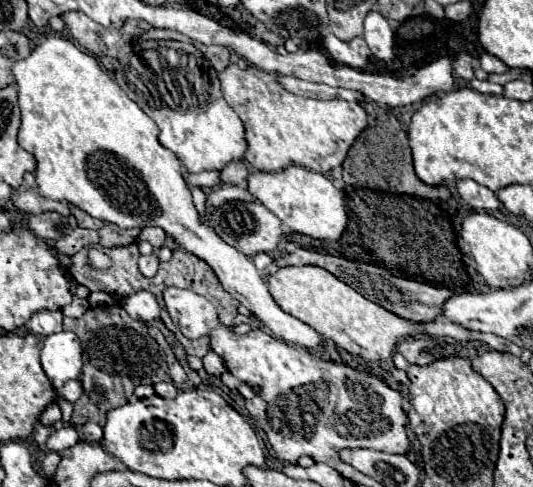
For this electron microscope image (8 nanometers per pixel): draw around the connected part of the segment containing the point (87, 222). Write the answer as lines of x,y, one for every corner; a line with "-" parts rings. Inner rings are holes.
74,205
70,207
70,213
76,217
78,227
84,227
84,229
102,229
104,227
104,221
94,219
94,217
88,217
88,213
84,213
82,209
76,209

